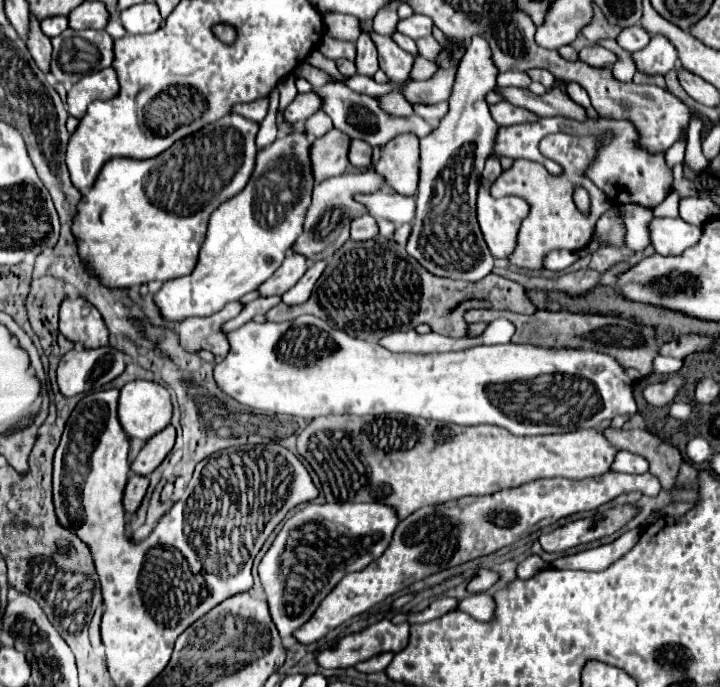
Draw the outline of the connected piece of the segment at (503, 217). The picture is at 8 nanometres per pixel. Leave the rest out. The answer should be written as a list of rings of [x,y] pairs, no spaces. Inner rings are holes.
[[[478,194],[478,222],[494,258],[510,258],[510,254],[516,248],[516,236],[518,236],[522,218],[528,214],[528,208],[520,208],[520,198],[512,198],[510,214],[502,214],[502,212],[504,212],[504,200],[496,200],[490,194]]]

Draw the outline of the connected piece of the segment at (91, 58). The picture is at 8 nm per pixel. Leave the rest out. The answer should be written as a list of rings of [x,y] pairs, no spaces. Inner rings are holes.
[[[68,28],[60,36],[52,38],[52,46],[54,46],[54,52],[52,52],[52,62],[50,62],[50,74],[58,82],[68,84],[68,86],[78,82],[86,74],[94,74],[94,72],[108,68],[114,60],[114,40],[104,30],[74,32]]]

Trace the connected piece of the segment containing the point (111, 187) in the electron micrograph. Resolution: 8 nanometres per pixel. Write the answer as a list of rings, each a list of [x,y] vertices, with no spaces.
[[[226,114],[224,118],[212,122],[210,126],[174,142],[166,152],[158,154],[156,158],[148,158],[148,160],[134,160],[134,158],[116,158],[116,160],[108,160],[108,164],[104,164],[104,168],[100,170],[100,176],[96,178],[96,184],[82,196],[82,200],[78,202],[76,206],[76,216],[72,220],[72,234],[76,238],[76,246],[78,246],[78,254],[80,254],[80,260],[82,264],[86,266],[88,274],[98,278],[102,286],[106,288],[130,288],[130,286],[142,286],[142,284],[148,284],[152,280],[160,280],[160,282],[166,282],[166,280],[172,280],[172,278],[180,278],[180,276],[188,276],[192,272],[192,268],[196,266],[198,262],[198,252],[200,252],[200,246],[206,238],[206,228],[208,228],[208,220],[210,220],[210,214],[228,198],[236,196],[250,180],[250,174],[254,170],[254,162],[256,162],[256,144],[254,144],[254,138],[256,138],[256,132],[258,132],[258,124],[240,116],[240,114]]]

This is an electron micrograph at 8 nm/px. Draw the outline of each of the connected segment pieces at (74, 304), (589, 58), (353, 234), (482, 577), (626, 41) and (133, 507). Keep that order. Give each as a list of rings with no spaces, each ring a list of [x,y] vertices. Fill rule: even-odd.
[[[66,298],[60,308],[60,332],[82,348],[108,346],[108,328],[96,308],[84,298]]]
[[[595,45],[582,49],[579,52],[579,59],[590,66],[602,67],[605,65],[613,65],[617,61],[617,56],[604,47]],[[614,58],[616,58],[616,60],[614,60]]]
[[[368,214],[360,216],[360,218],[354,218],[352,224],[350,224],[350,238],[356,240],[356,242],[362,242],[362,240],[370,240],[378,234],[376,230],[376,220]]]
[[[480,569],[477,575],[468,583],[469,593],[485,592],[499,580],[499,574],[487,569]]]
[[[636,24],[636,26],[632,26],[632,28],[624,28],[624,30],[622,30],[622,34],[618,36],[618,44],[620,44],[622,48],[626,48],[628,52],[638,52],[638,50],[642,50],[644,46],[648,46],[650,38],[652,38],[652,36],[650,36],[640,24]]]
[[[136,474],[130,476],[130,480],[126,484],[126,490],[124,490],[124,508],[126,508],[128,514],[134,514],[140,508],[142,498],[148,490],[148,484],[150,482],[144,476],[136,476]]]

